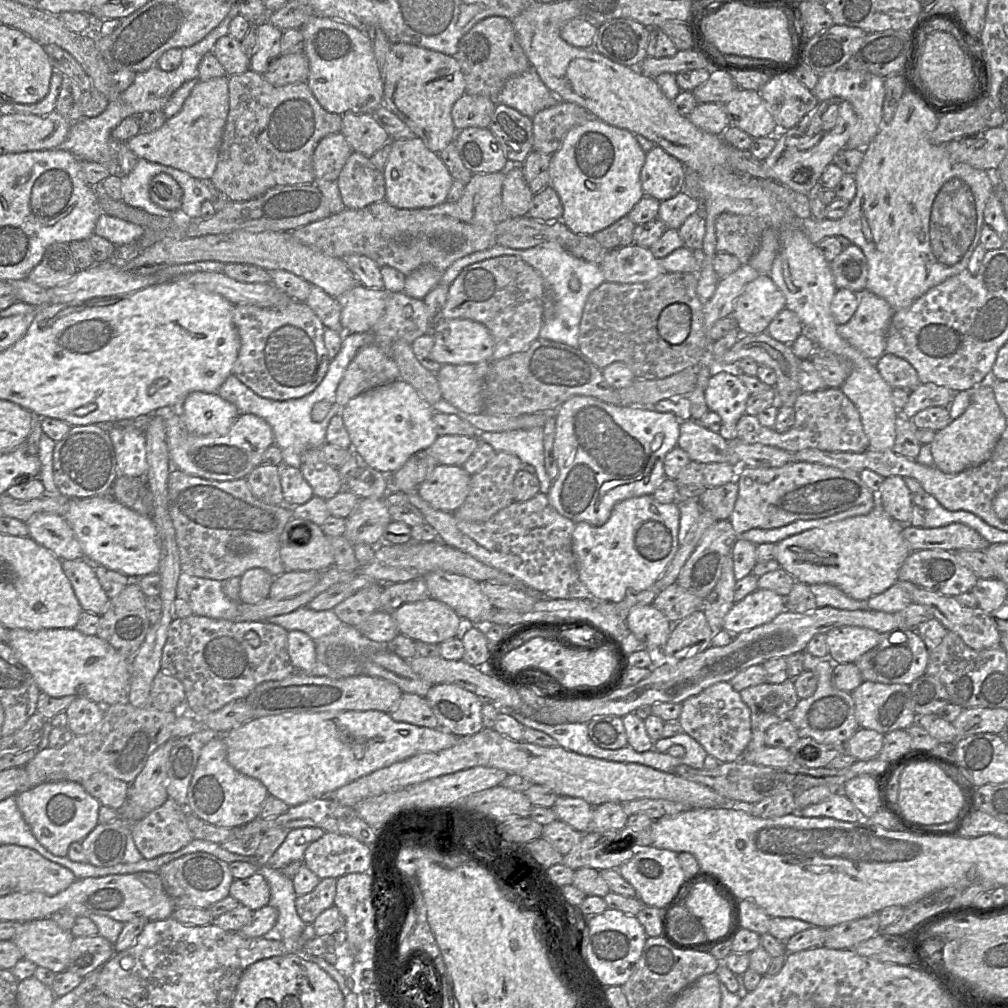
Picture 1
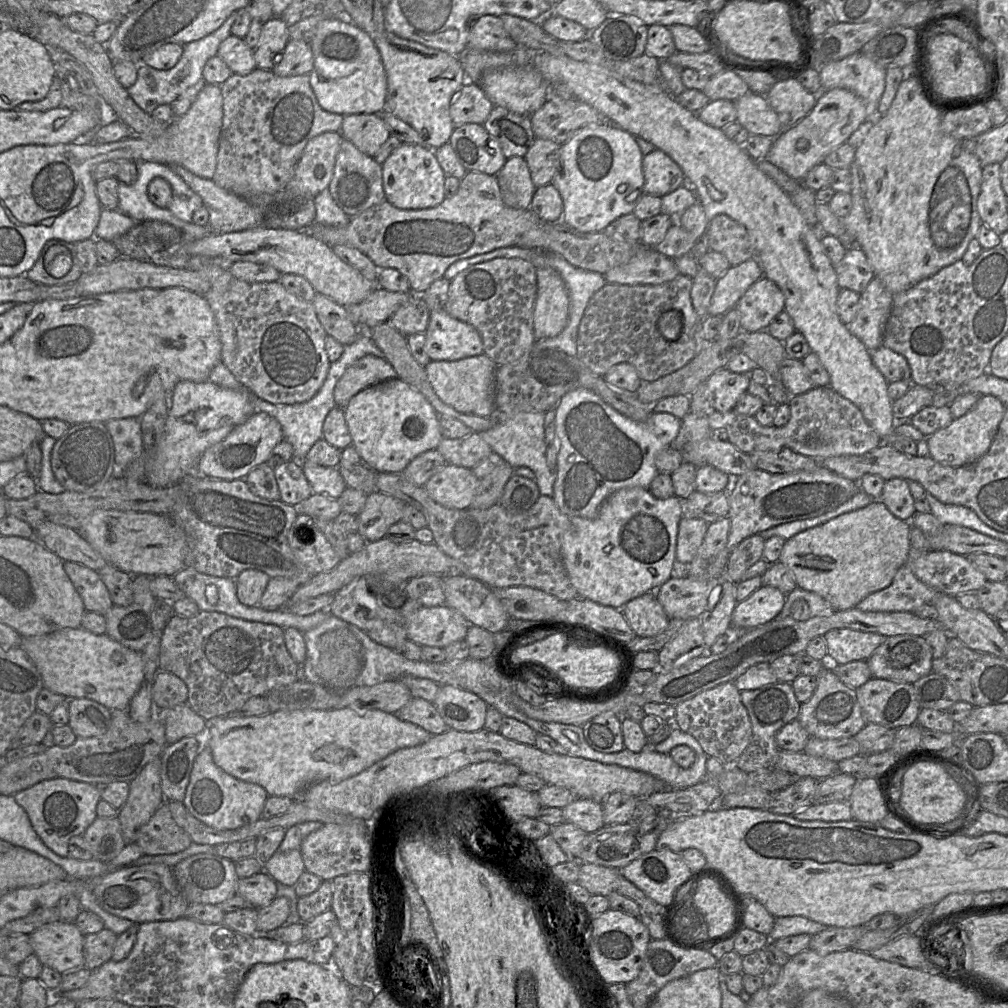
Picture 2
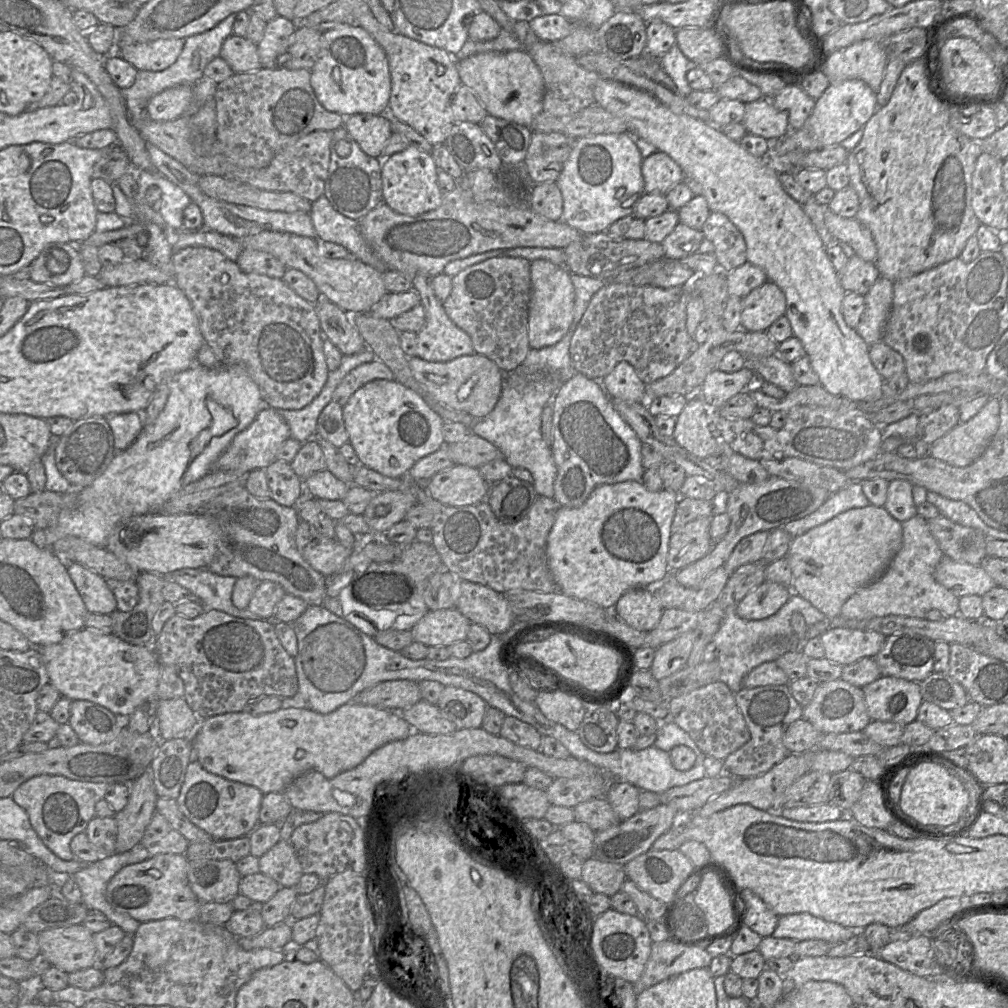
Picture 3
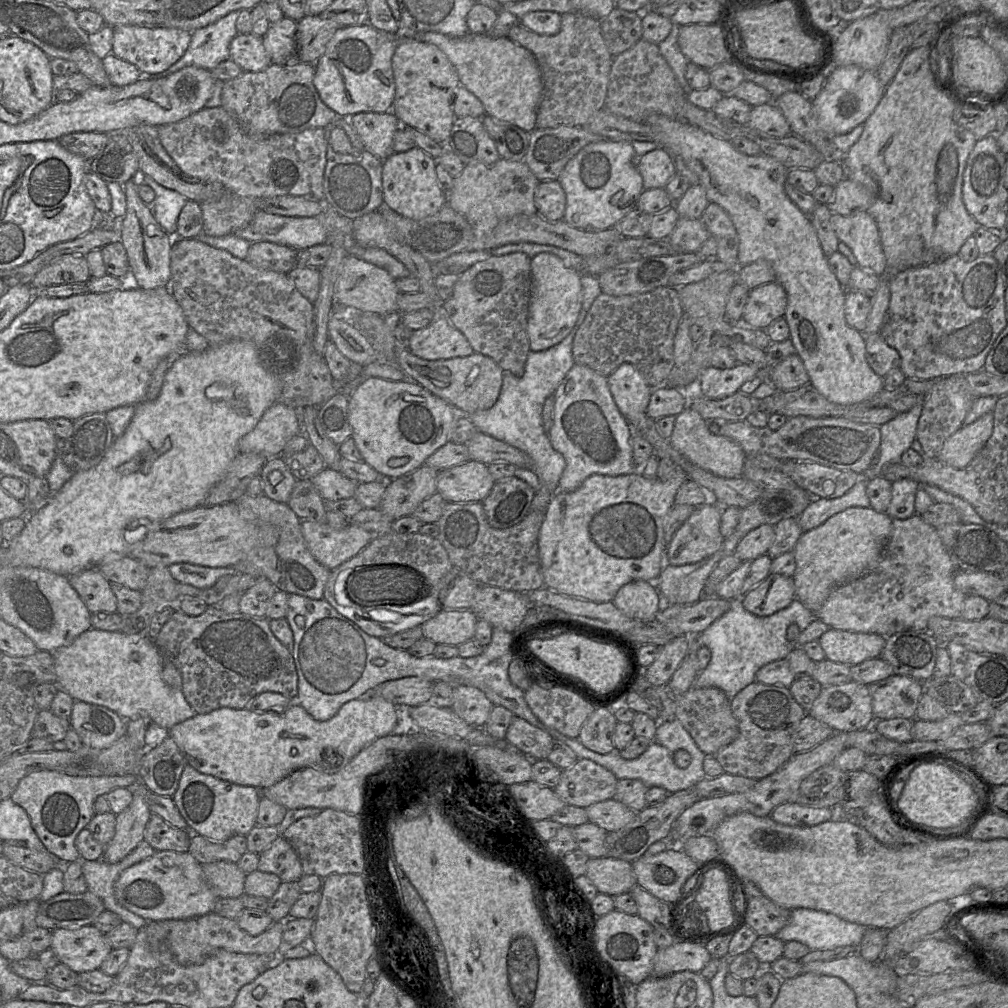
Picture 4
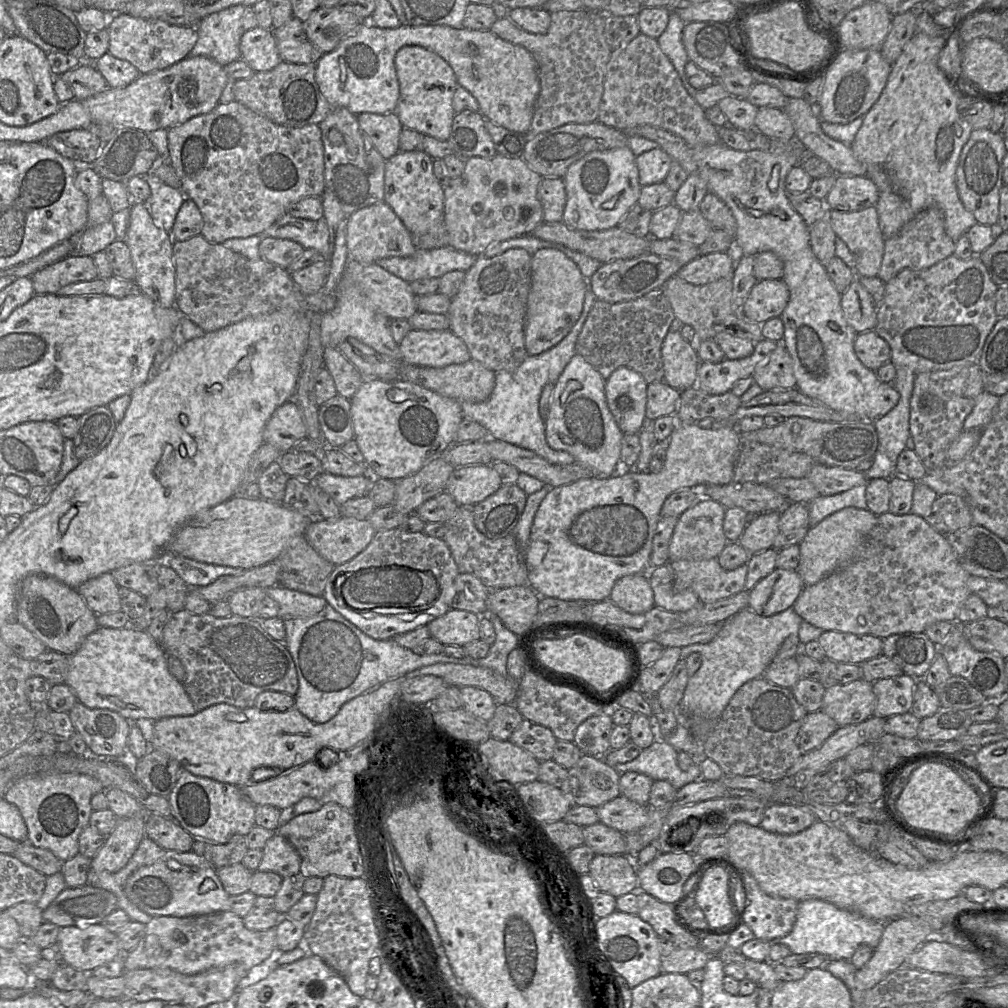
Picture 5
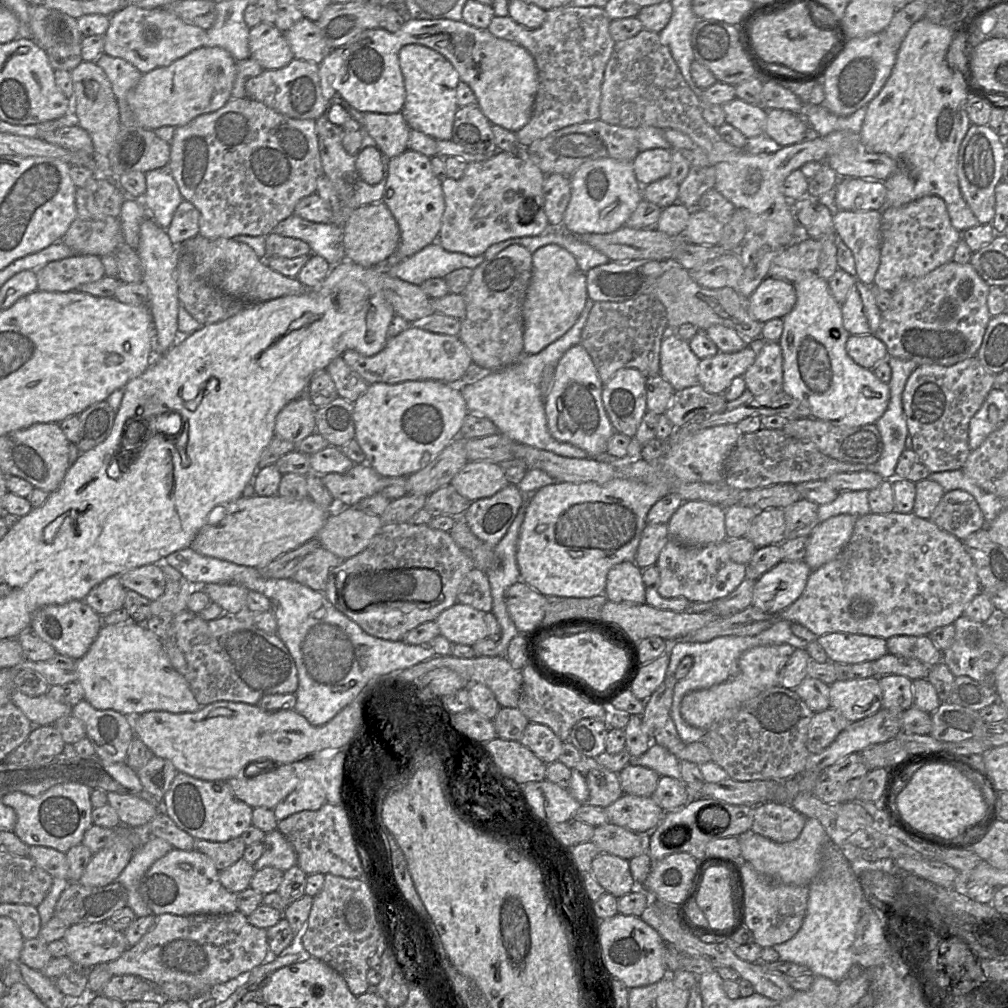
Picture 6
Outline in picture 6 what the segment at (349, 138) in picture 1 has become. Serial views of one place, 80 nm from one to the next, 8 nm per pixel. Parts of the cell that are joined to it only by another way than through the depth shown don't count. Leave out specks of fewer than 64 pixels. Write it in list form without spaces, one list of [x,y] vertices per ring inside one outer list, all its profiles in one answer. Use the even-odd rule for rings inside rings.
[[[401,112],[394,114],[365,113],[364,127],[383,156],[391,159],[408,149],[411,128]]]

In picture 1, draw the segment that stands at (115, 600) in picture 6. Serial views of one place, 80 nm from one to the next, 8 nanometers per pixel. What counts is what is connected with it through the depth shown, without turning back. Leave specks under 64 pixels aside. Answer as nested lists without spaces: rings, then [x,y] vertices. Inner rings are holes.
[[[86,559],[62,560],[61,564],[83,611],[99,616],[104,614],[110,598],[101,586],[93,564]]]

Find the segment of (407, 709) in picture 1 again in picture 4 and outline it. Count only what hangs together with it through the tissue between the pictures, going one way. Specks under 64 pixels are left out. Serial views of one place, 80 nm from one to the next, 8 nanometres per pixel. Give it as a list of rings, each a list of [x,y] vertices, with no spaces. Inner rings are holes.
[[[423,703],[418,706],[408,707],[410,708],[410,717],[411,717],[411,728],[415,729],[422,729],[431,732],[439,732],[453,737],[466,737],[466,735],[473,729],[473,728],[483,728],[483,727],[473,727],[461,719],[450,707],[435,707],[430,705],[429,703]]]

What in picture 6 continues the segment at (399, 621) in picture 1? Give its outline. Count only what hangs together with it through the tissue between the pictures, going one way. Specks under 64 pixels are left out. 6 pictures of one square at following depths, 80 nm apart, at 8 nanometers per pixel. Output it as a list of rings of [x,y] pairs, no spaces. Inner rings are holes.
[[[457,602],[441,612],[435,621],[440,634],[451,643],[473,646],[487,638],[485,614],[470,605]]]

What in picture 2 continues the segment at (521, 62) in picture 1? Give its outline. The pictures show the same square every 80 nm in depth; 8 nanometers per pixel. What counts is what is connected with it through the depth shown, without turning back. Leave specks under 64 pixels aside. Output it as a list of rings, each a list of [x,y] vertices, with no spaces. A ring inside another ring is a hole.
[[[484,15],[470,25],[466,47],[477,51],[509,52],[516,46],[498,16]]]

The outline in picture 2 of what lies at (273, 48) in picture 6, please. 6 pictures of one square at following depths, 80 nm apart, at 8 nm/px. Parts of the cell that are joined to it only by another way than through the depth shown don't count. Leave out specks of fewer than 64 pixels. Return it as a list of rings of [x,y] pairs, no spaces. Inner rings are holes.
[[[232,34],[220,43],[217,56],[234,74],[247,75],[256,69],[254,50],[246,44],[243,38]]]

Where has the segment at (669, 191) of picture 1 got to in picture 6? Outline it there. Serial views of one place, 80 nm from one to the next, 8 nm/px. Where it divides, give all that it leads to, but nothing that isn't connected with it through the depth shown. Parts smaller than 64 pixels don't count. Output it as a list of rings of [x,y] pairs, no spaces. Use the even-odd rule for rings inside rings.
[[[653,148],[640,151],[632,162],[637,181],[646,186],[667,177],[671,168],[671,150]]]

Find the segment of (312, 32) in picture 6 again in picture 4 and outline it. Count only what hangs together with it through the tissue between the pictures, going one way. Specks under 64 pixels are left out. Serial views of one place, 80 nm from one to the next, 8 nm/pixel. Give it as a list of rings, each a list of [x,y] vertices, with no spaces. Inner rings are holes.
[[[286,17],[270,24],[268,31],[262,39],[271,64],[284,65],[296,59],[297,24],[298,22]]]

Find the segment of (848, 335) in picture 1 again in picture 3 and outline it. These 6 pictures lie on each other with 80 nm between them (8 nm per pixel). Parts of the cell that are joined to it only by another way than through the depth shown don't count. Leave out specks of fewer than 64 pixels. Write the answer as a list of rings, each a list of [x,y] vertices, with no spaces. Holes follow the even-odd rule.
[[[881,276],[864,295],[865,309],[855,330],[869,346],[882,340],[893,295],[893,282]]]

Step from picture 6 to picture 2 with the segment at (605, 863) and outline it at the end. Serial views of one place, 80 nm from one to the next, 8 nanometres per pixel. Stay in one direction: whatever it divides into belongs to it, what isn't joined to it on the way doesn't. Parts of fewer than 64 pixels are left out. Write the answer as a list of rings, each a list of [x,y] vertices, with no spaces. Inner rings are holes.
[[[580,864],[577,883],[591,895],[608,897],[617,891],[621,876],[620,869],[595,864]]]

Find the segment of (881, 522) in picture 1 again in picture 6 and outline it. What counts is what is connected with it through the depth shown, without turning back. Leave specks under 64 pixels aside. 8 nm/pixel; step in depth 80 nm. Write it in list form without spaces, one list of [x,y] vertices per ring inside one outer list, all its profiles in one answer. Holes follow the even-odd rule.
[[[839,514],[819,523],[808,536],[804,561],[812,569],[818,569],[835,559],[848,543],[857,516]]]

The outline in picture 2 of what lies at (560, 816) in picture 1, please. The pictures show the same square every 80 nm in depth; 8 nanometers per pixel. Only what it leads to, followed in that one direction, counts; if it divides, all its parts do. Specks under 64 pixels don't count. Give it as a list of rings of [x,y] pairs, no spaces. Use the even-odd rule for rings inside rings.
[[[579,798],[562,808],[562,811],[565,822],[574,824],[587,834],[593,833],[605,825],[601,802]]]

